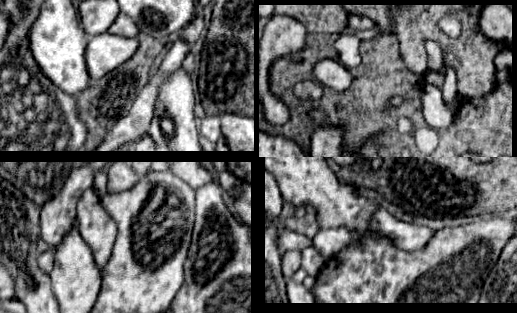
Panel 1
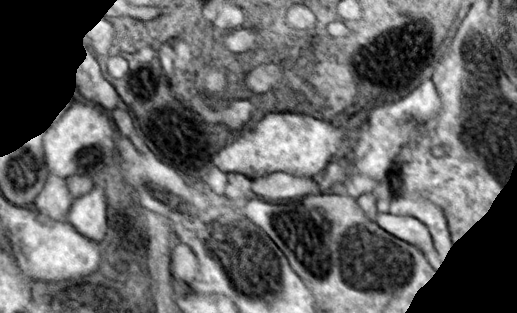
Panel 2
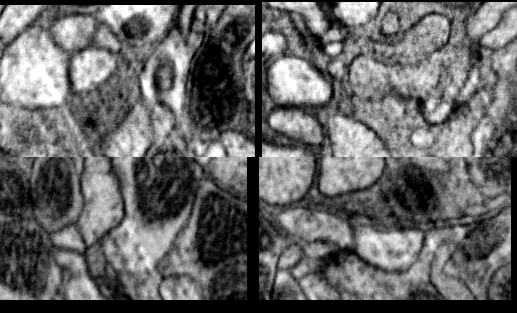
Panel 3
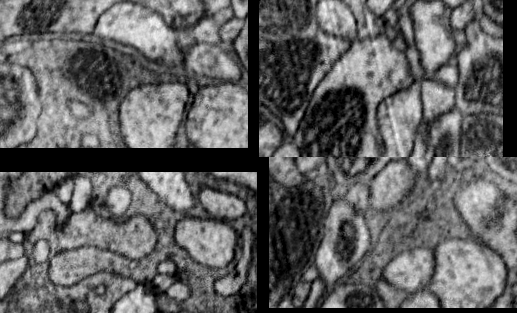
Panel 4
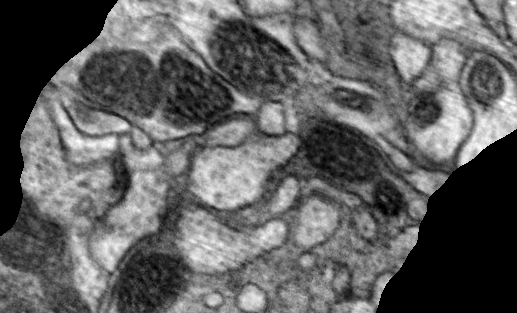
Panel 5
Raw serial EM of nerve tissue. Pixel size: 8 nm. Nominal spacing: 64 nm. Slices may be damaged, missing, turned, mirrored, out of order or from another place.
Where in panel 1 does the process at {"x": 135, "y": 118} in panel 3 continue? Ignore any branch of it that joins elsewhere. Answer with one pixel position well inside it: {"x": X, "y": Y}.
{"x": 121, "y": 178}

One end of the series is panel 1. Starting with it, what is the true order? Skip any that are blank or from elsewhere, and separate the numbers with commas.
1, 2, 5, 4, 3

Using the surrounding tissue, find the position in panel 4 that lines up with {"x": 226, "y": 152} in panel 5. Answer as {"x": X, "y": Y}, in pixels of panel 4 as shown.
{"x": 243, "y": 115}

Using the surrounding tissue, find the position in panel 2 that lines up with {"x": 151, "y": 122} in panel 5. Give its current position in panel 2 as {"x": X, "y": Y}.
{"x": 354, "y": 215}

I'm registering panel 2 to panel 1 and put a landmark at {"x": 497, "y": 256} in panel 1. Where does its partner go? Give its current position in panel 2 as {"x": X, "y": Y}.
{"x": 489, "y": 43}

